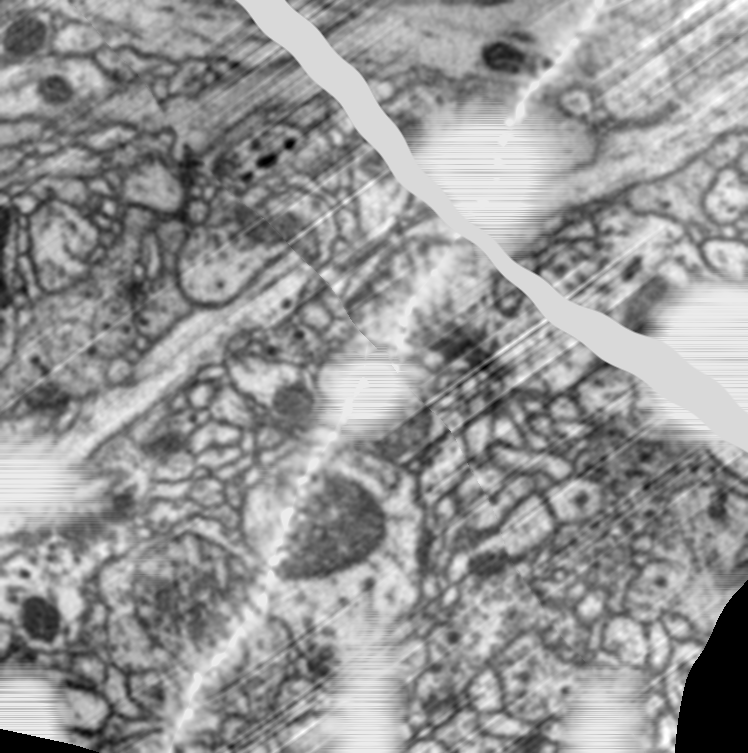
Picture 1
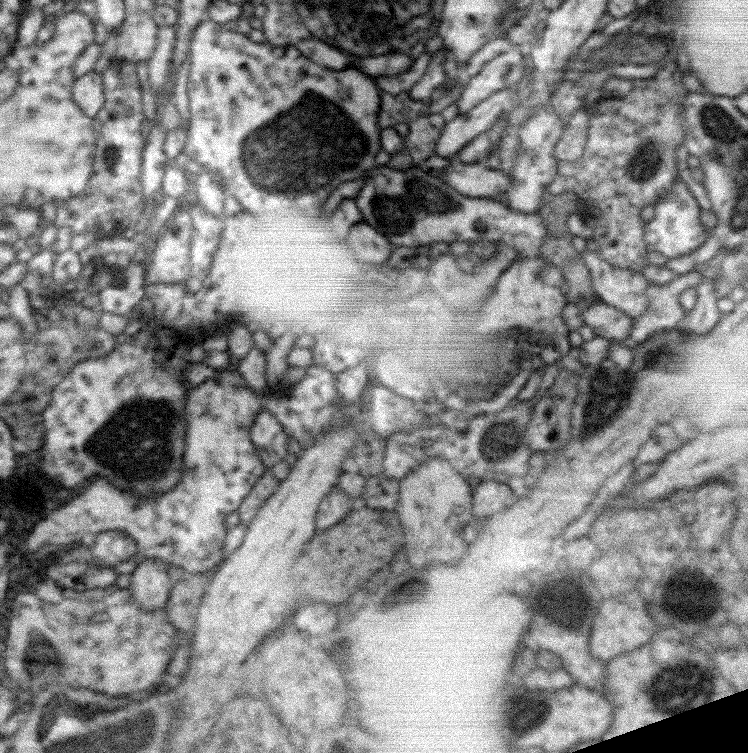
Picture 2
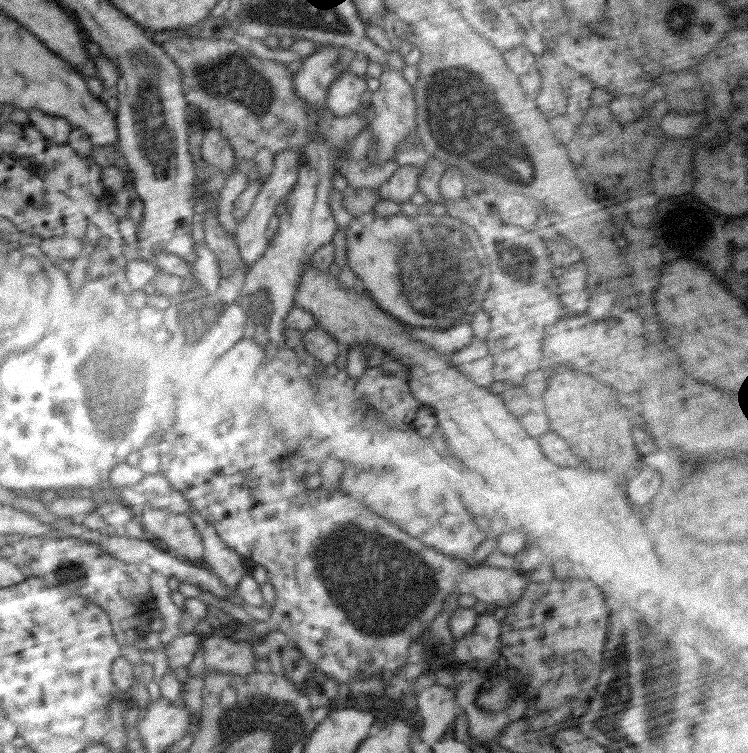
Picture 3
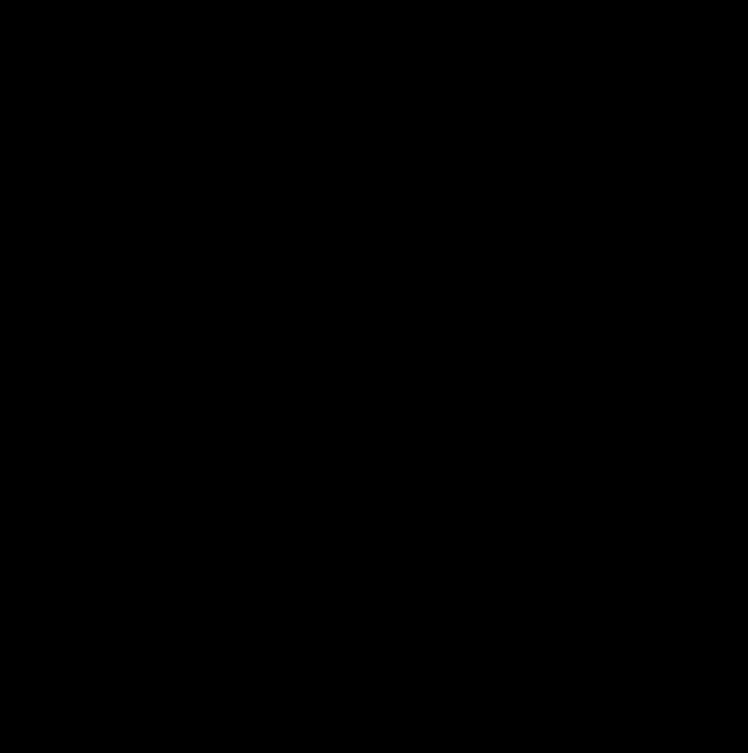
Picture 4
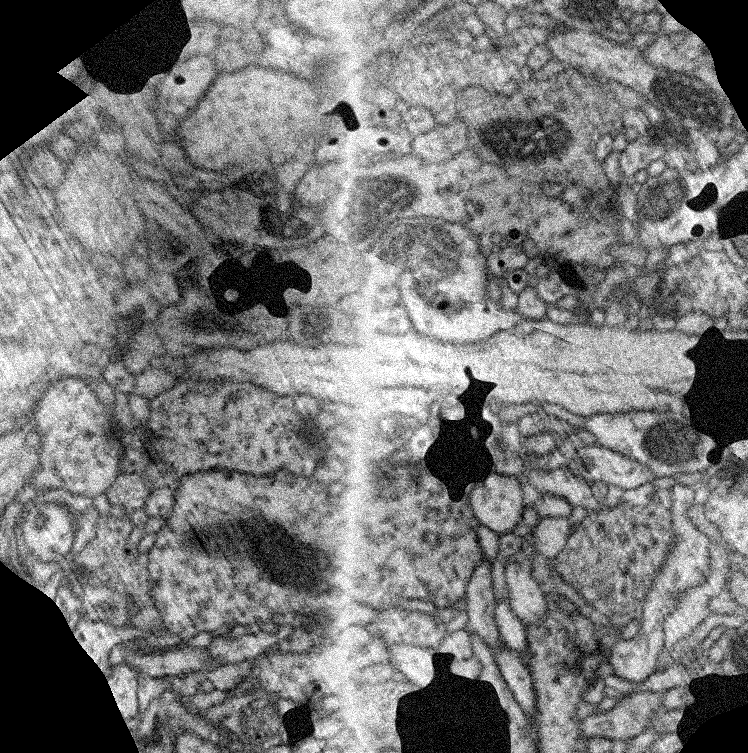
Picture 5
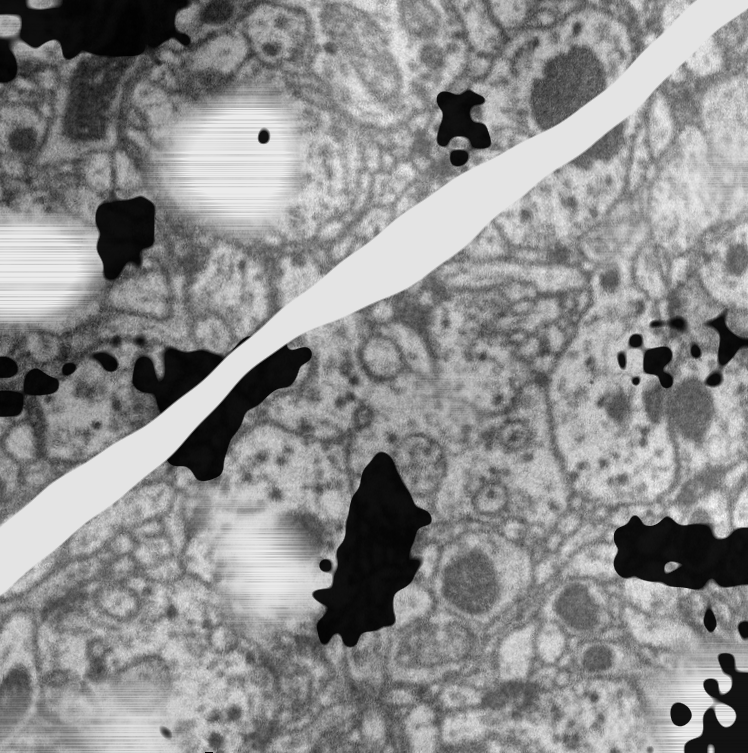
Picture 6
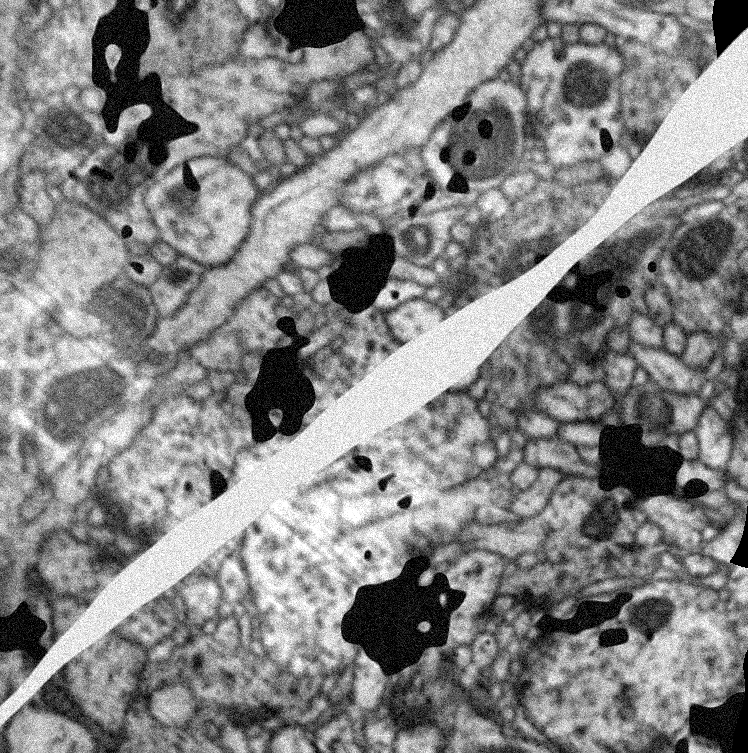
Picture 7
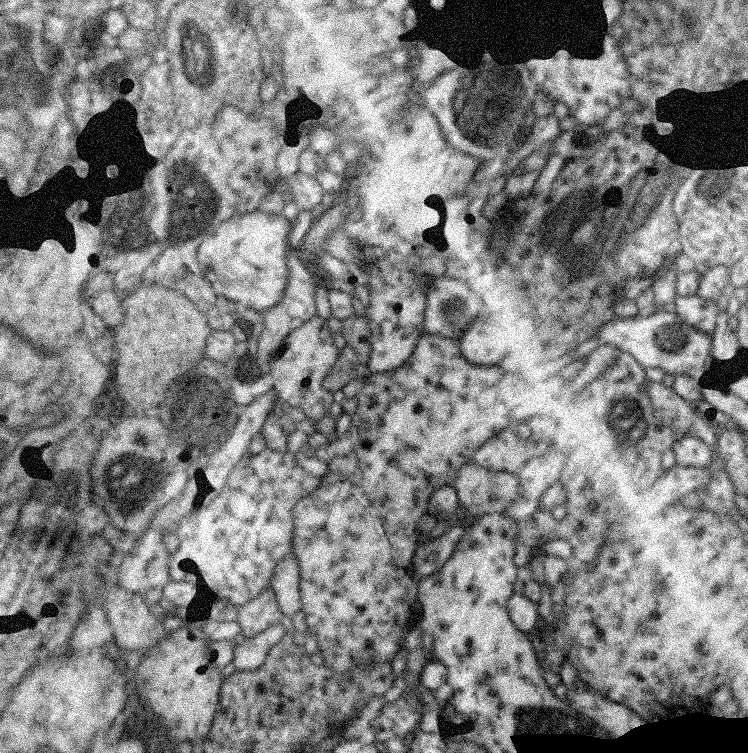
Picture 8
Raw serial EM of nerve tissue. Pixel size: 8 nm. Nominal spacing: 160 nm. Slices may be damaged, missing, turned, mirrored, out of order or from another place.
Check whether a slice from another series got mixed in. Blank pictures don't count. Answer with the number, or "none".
6

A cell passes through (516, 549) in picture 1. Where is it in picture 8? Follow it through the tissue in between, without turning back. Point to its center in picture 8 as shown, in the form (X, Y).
(522, 441)

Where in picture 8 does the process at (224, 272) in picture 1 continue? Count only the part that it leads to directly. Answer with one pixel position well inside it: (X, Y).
(248, 260)

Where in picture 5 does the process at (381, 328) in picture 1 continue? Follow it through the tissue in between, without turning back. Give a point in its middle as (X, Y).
(386, 410)

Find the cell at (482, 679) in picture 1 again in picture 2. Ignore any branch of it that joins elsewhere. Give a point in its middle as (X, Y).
(87, 93)

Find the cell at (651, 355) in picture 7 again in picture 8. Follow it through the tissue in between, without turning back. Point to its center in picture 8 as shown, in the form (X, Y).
(700, 312)

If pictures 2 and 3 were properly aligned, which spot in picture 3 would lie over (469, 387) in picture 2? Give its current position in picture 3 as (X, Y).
(457, 287)

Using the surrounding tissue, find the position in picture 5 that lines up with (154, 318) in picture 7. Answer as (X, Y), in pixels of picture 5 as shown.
(338, 350)

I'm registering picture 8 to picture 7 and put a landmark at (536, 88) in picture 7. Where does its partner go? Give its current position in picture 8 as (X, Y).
(544, 64)

